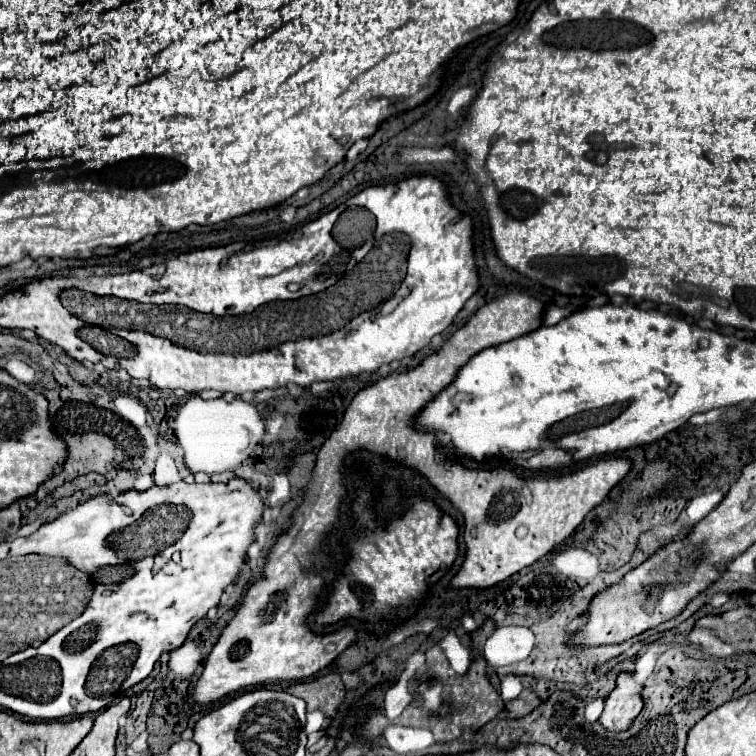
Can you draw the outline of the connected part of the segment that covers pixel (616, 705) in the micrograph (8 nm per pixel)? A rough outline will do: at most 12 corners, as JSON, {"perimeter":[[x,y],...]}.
{"perimeter":[[622,673],[598,723],[630,729],[644,705],[634,675]]}

